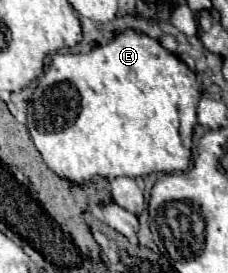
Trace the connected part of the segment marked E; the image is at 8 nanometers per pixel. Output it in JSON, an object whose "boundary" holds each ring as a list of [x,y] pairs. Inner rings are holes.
{"boundary":[[[125,29],[119,35],[115,35],[109,43],[97,45],[91,49],[89,55],[83,53],[55,53],[51,57],[51,65],[43,73],[43,77],[37,81],[35,91],[33,91],[33,117],[27,119],[27,129],[31,133],[31,139],[41,153],[43,161],[51,171],[55,171],[59,177],[69,179],[71,183],[85,183],[85,181],[95,181],[95,175],[103,179],[113,179],[113,177],[145,177],[149,173],[173,173],[173,171],[185,171],[189,167],[191,159],[191,137],[193,137],[193,127],[197,123],[197,101],[201,99],[201,87],[195,77],[195,73],[173,53],[169,53],[161,43],[141,31],[135,29]]]}

